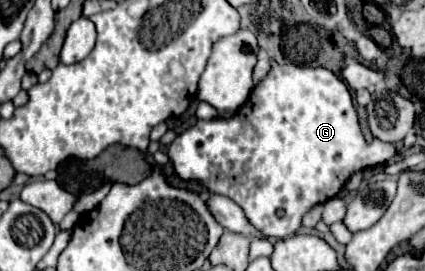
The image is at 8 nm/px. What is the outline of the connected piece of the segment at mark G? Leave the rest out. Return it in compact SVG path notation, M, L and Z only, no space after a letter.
M271 63L271 73L251 91L249 101L231 119L197 121L197 125L183 131L169 145L167 153L181 179L195 179L211 193L227 195L243 207L247 219L265 237L285 239L301 227L301 217L307 209L333 199L343 189L351 173L385 163L395 155L395 145L381 143L377 139L373 143L365 143L351 93L329 69Z

